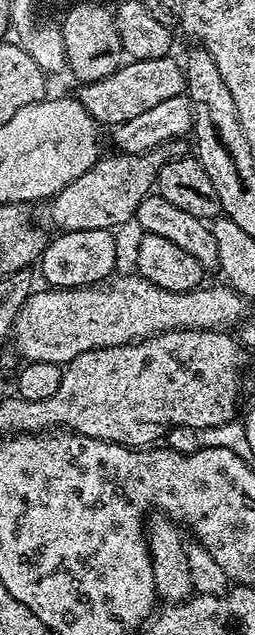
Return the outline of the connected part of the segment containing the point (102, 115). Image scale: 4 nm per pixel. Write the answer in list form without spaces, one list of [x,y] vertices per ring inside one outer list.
[[[168,55],[147,60],[130,60],[108,74],[108,78],[82,84],[79,92],[76,92],[76,98],[99,125],[123,124],[128,122],[128,118],[144,114],[144,110],[152,110],[152,106],[157,106],[167,98],[176,98],[186,92],[186,69],[174,59],[173,55]]]

